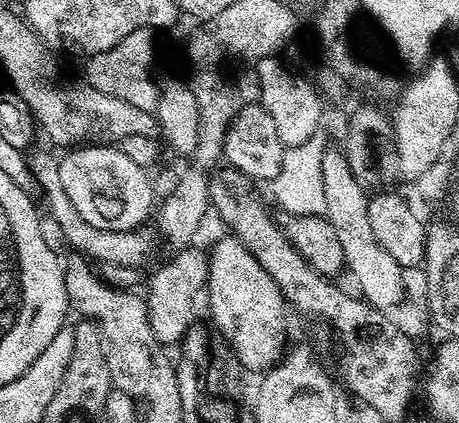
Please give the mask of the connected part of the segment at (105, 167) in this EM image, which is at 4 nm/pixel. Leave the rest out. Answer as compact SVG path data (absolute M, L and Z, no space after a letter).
M83 145L60 158L61 180L67 196L83 219L95 227L131 231L140 228L155 207L153 181L146 168L137 165L119 147Z

